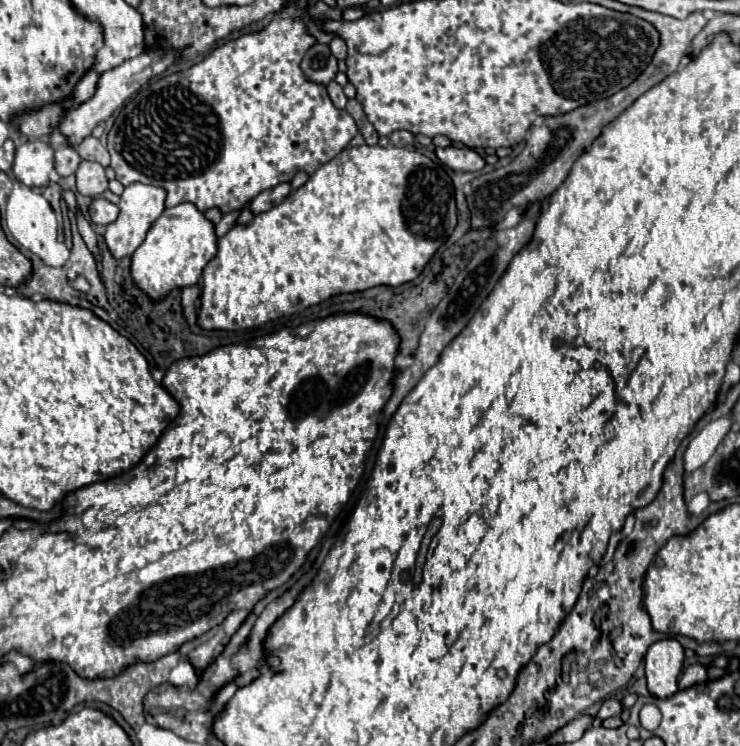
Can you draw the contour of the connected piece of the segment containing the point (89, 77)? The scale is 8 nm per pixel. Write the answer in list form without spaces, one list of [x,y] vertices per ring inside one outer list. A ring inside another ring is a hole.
[[[91,69],[91,71],[77,83],[77,87],[75,87],[75,91],[73,91],[73,99],[79,101],[79,103],[89,101],[89,99],[93,97],[95,89],[97,89],[97,81],[99,81],[99,73]]]

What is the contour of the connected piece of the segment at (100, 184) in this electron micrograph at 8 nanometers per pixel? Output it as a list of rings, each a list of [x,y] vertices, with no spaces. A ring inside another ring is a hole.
[[[83,161],[77,169],[77,191],[89,197],[97,197],[107,189],[105,167],[95,161]]]

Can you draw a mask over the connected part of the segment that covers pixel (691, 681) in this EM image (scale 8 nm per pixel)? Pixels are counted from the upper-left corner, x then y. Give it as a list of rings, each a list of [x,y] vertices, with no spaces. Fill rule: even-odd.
[[[695,663],[695,665],[689,665],[689,667],[685,669],[685,673],[681,675],[681,679],[679,679],[679,689],[693,687],[693,685],[703,683],[703,681],[707,681],[707,669],[705,669],[703,665]]]

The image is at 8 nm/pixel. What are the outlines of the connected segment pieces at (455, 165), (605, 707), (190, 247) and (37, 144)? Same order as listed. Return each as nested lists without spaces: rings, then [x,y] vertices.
[[[437,147],[435,155],[455,171],[481,171],[485,167],[485,159],[467,147]]]
[[[615,697],[613,699],[605,699],[601,709],[599,709],[599,713],[597,713],[597,719],[603,721],[607,717],[619,717],[621,711],[623,711],[623,705],[621,705],[619,699],[615,699]]]
[[[181,203],[165,209],[133,253],[133,281],[153,299],[163,299],[171,289],[197,285],[203,267],[217,255],[215,225],[193,205]]]
[[[49,139],[27,141],[17,147],[13,173],[27,187],[43,187],[53,171],[53,145]]]

